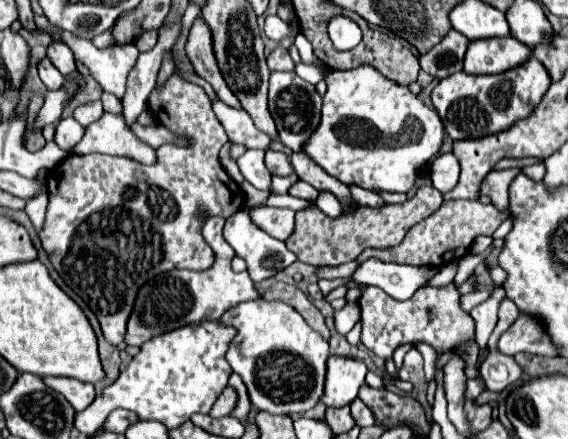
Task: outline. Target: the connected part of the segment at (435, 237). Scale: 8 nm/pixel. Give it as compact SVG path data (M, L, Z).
M448 200L444 202L432 216L424 218L416 226L412 226L406 234L406 238L386 250L364 250L356 262L362 264L368 258L378 258L382 262L396 262L396 264L408 264L408 266L434 266L440 268L444 264L450 264L448 260L454 258L454 252L458 250L458 260L468 254L470 244L476 236L492 236L494 230L508 218L508 208L498 210L494 204L482 204L480 200Z

